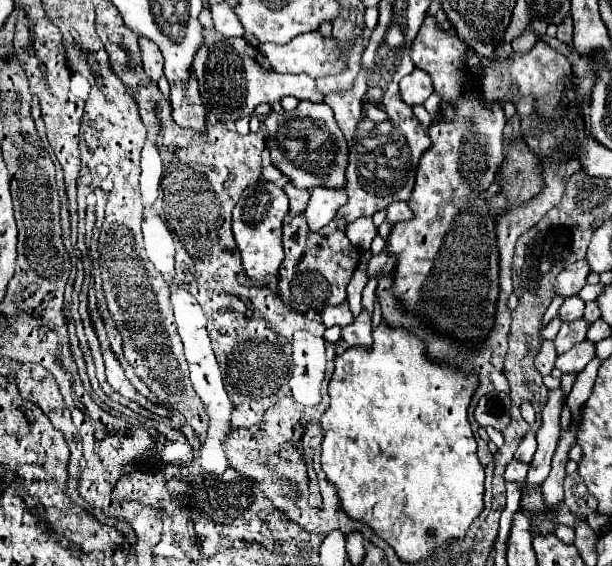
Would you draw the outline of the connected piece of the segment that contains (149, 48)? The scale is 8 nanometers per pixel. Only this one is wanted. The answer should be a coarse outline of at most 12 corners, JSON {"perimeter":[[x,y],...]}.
{"perimeter":[[140,38],[142,68],[156,84],[164,58],[158,46]]}

